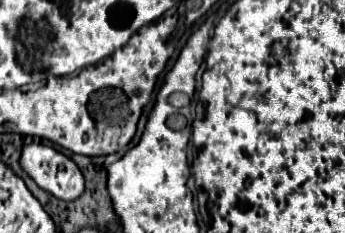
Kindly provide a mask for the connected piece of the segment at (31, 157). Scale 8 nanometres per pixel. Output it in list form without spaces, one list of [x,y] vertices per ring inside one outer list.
[[[46,144],[24,146],[22,168],[34,178],[34,182],[52,196],[72,202],[84,194],[84,176],[80,168],[62,152]]]

